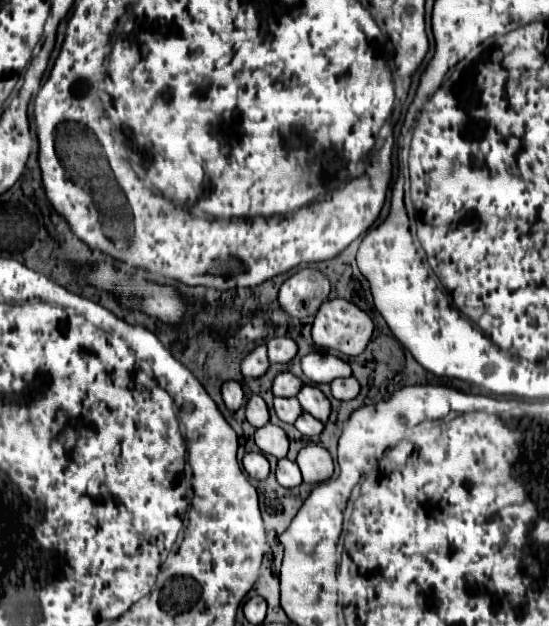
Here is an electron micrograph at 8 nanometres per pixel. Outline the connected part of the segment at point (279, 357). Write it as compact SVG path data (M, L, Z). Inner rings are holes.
M272 338L268 342L268 358L270 362L286 364L290 362L298 352L298 344L292 338Z

